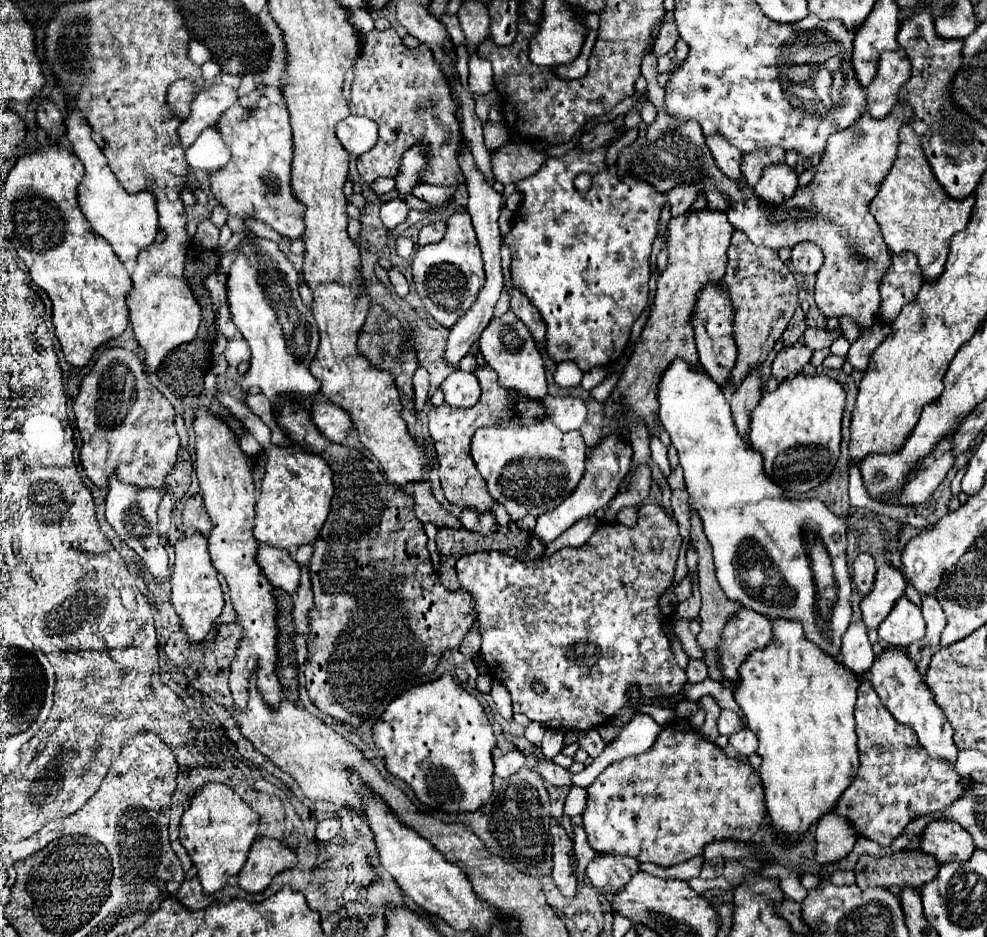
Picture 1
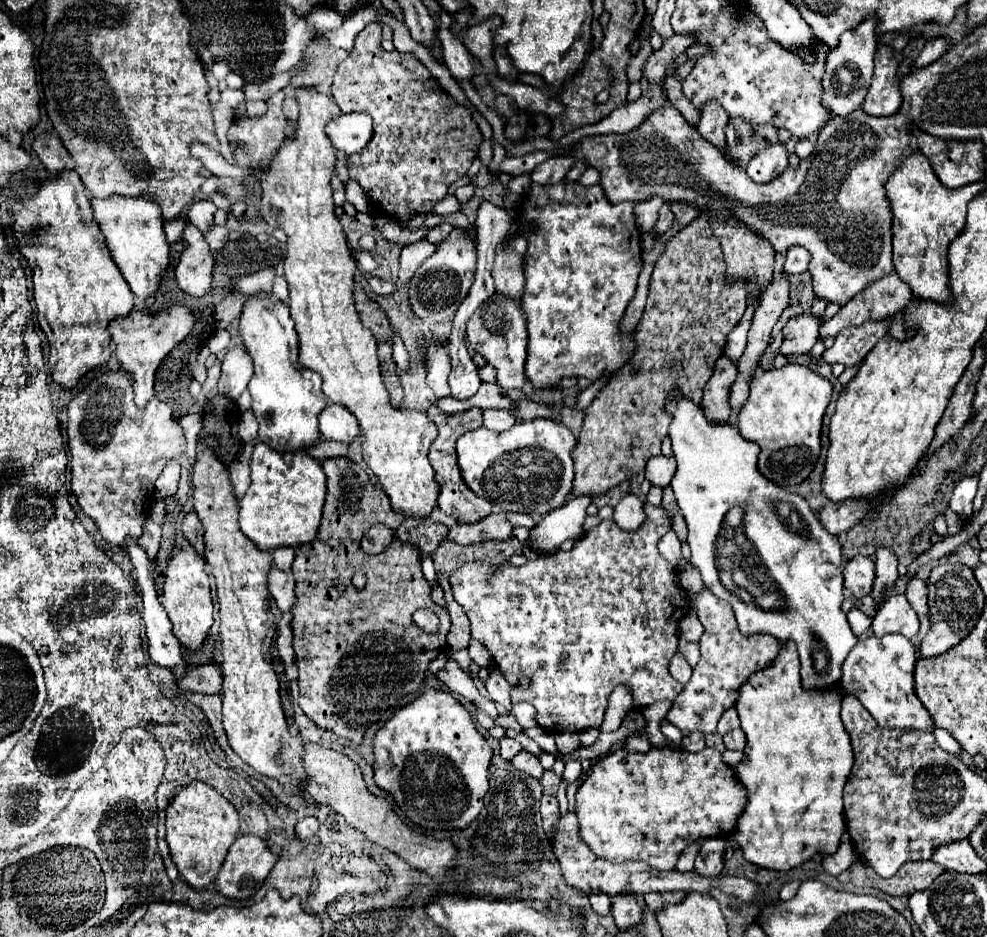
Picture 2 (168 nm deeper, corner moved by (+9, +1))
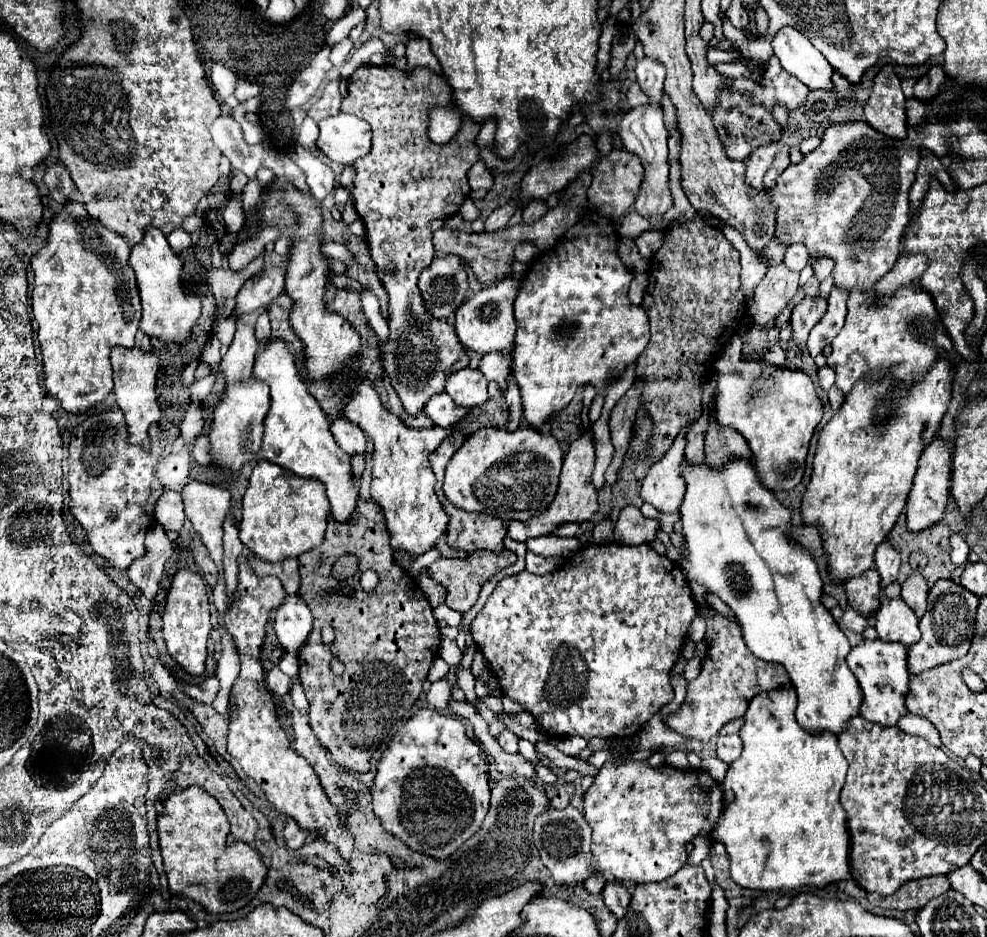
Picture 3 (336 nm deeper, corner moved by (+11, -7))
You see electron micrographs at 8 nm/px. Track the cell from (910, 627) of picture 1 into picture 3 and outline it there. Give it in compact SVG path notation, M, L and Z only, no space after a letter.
M895 597L883 603L875 615L875 629L877 629L879 639L899 641L907 647L921 639L921 631L917 623L919 619L901 597Z

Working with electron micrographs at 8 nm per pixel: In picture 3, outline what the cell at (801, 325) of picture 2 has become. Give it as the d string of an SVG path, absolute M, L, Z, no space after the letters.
M805 297L791 313L791 327L793 327L793 341L797 345L807 341L809 331L813 325L825 315L827 299L823 297Z

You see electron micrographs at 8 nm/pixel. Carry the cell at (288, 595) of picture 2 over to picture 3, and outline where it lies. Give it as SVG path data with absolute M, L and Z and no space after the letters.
M285 595L283 603L275 609L275 633L287 653L297 653L301 649L301 645L305 643L305 639L311 631L311 625L313 625L313 615L311 615L309 607L305 605L305 601L301 601L295 595Z

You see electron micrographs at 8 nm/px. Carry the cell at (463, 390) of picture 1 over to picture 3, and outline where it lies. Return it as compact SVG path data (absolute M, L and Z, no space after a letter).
M465 367L449 375L445 393L449 393L451 399L463 407L483 405L487 401L487 379L481 371Z

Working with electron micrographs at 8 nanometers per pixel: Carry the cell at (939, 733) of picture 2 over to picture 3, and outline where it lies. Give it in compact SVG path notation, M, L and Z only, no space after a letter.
M905 715L899 723L897 723L905 733L911 733L911 735L919 735L923 739L927 739L929 743L933 743L935 747L943 747L941 743L941 735L939 731L935 729L935 725L923 717L917 717L917 715Z

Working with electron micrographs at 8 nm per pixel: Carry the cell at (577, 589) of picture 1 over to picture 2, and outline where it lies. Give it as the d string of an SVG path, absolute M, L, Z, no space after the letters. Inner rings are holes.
M645 503L645 513L647 513L647 521L637 529L637 531L623 531L617 527L617 523L613 519L605 519L601 521L599 527L587 531L581 539L575 541L575 547L571 551L557 551L551 555L541 555L535 561L527 561L521 567L503 567L499 573L489 577L489 567L481 565L481 563L463 563L463 567L459 567L459 571L455 571L451 575L451 585L453 585L453 597L455 601L465 609L469 621L471 621L471 637L475 637L479 643L485 645L485 649L491 653L495 665L503 671L503 675L507 677L509 685L511 685L511 703L521 703L527 701L537 709L537 723L547 731L547 733L581 733L587 729L599 729L603 723L603 715L607 711L607 699L613 693L613 689L617 685L625 685L629 687L631 695L633 695L633 709L643 709L649 707L655 701L661 699L669 699L673 701L679 691L683 689L683 685L679 681L675 681L669 673L669 661L677 651L677 629L679 629L679 621L687 615L687 597L679 585L679 573L677 569L665 561L657 549L659 539L671 529L671 523L665 519L665 513L649 503ZM527 677L531 681L529 689L521 689L519 687L519 679Z

